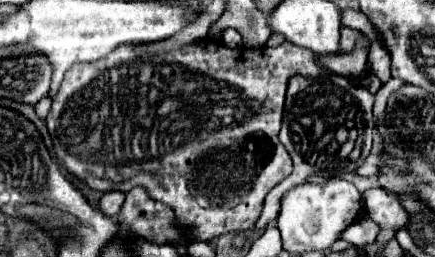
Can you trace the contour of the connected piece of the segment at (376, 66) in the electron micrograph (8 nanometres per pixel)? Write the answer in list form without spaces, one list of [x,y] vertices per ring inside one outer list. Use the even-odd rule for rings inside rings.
[[[378,40],[372,42],[372,52],[368,58],[368,70],[372,70],[372,74],[376,74],[382,80],[382,84],[392,78],[390,76],[390,54],[382,46],[382,42],[378,42]]]

